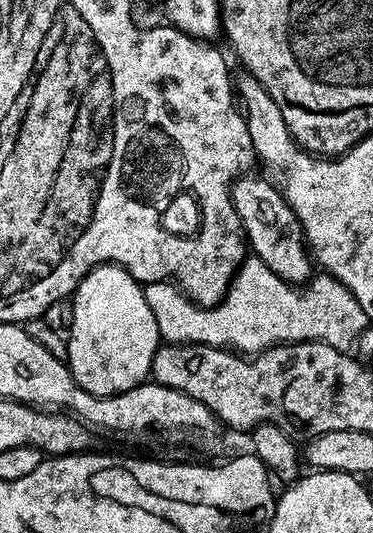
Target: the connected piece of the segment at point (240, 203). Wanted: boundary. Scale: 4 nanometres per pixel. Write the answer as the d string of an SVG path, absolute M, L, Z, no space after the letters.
M245 173L234 179L229 196L235 213L241 218L241 230L247 240L248 250L285 284L308 284L314 274L315 263L307 246L305 229L284 194L278 188L276 191L267 180L256 179L253 173Z

